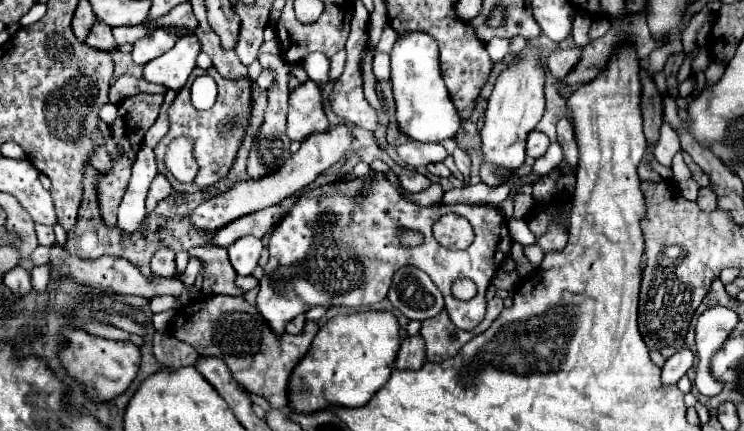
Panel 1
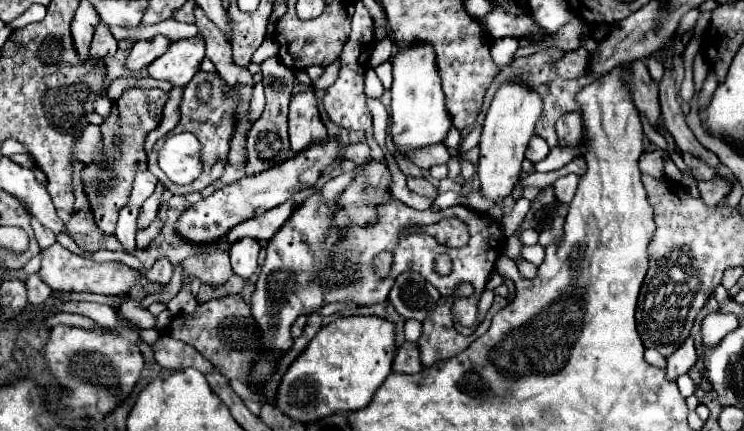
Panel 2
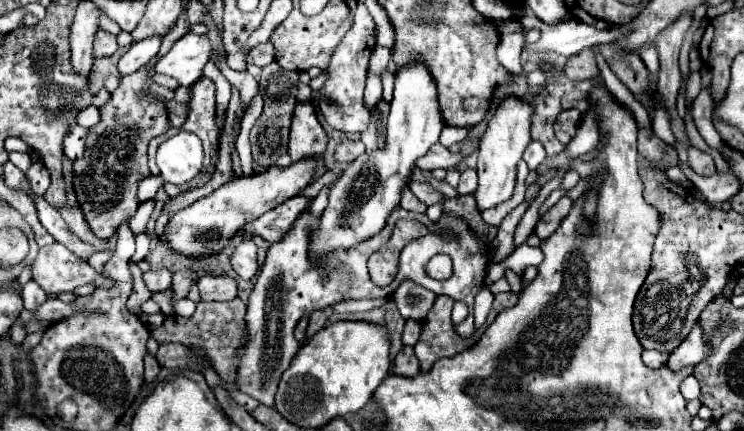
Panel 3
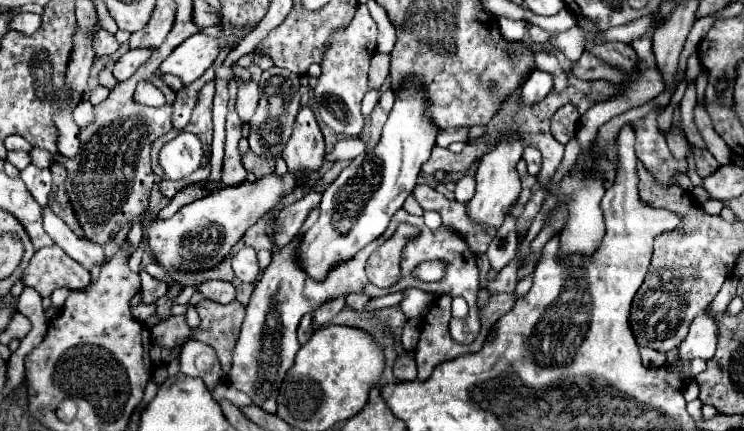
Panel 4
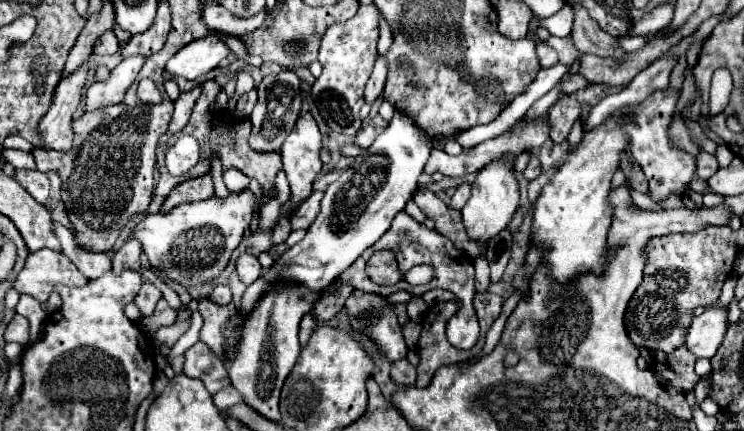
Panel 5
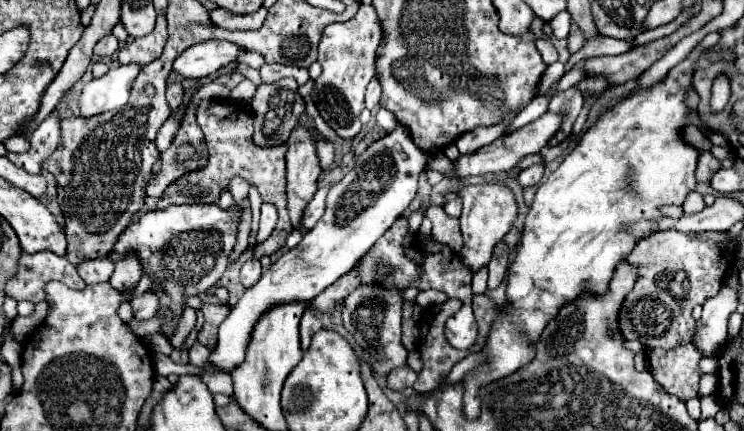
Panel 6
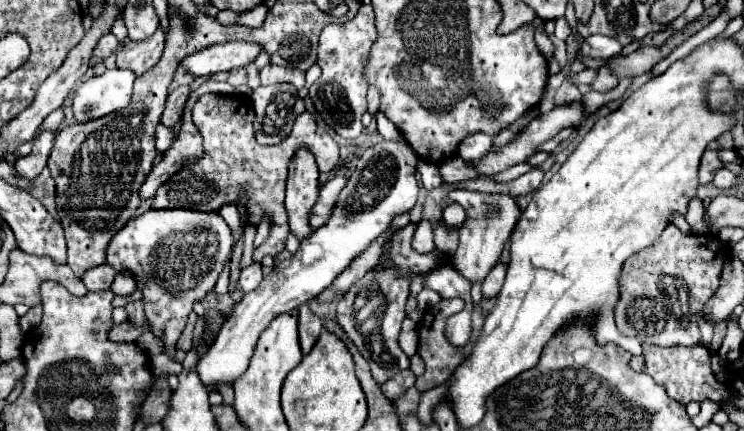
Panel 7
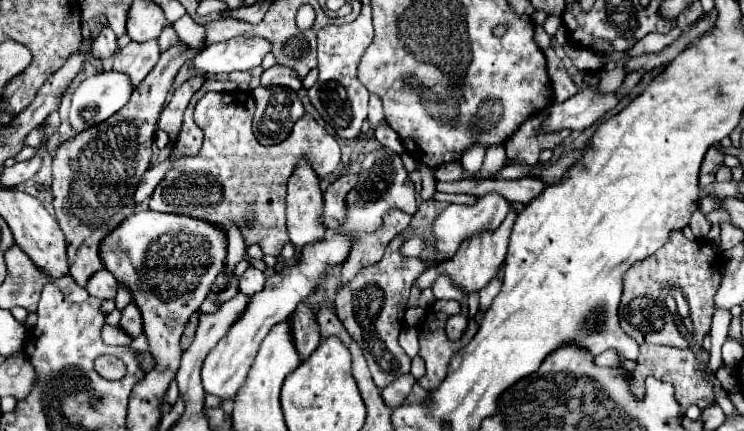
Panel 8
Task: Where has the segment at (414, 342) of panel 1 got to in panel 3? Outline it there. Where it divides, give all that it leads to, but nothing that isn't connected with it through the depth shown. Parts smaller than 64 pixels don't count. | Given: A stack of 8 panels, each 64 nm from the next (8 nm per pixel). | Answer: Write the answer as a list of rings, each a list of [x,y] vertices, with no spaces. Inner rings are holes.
[[[402,346],[402,350],[398,352],[398,356],[394,360],[392,372],[400,374],[400,376],[416,376],[416,374],[420,374],[420,364],[416,360],[416,354],[414,354],[412,346]]]

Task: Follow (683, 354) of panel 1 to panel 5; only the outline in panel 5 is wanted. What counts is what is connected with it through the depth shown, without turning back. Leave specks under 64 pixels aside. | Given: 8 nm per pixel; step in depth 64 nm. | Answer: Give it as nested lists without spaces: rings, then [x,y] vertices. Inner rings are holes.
[[[706,306],[704,314],[692,320],[688,328],[688,336],[686,336],[686,348],[696,358],[712,358],[716,354],[728,324],[726,310],[728,308]]]

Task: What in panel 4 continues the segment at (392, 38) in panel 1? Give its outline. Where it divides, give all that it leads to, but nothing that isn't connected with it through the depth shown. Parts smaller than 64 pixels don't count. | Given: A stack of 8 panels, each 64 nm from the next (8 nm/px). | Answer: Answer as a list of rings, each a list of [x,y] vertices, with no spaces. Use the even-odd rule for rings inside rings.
[[[376,52],[370,64],[370,80],[368,88],[382,88],[388,78],[388,68],[390,68],[390,54]]]

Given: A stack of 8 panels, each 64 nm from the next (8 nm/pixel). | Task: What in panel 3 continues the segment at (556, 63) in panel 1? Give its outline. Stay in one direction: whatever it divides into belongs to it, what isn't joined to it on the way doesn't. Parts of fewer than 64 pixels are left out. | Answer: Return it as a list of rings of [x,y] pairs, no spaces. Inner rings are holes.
[[[590,48],[582,50],[580,54],[574,54],[566,60],[564,64],[564,74],[570,78],[570,80],[586,80],[586,78],[596,78],[600,72],[598,72],[598,64],[596,64],[596,58],[592,54]]]

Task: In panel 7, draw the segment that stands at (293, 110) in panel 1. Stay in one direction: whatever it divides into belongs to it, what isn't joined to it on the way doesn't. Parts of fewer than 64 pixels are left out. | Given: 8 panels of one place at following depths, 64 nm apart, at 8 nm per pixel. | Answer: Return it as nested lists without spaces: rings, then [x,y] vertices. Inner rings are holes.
[[[298,148],[296,156],[292,156],[288,166],[286,210],[288,210],[290,230],[300,240],[312,232],[308,216],[310,208],[316,204],[318,190],[320,184],[318,184],[318,168],[314,156],[312,152],[308,152],[308,148]]]

